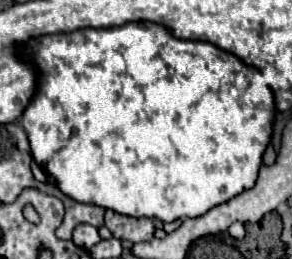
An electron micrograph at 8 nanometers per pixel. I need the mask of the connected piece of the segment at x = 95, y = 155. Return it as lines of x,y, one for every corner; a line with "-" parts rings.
141,21
141,23
127,23
127,25
121,25
121,27
111,27
111,29
79,29
79,31
71,31
71,33
61,33
61,35
45,35
41,39
33,39
25,45
23,49
23,55
27,59
31,59
35,63
35,67
39,69
39,89
37,89
37,95
33,97
31,105
25,109
23,117
21,117
21,123
29,135
29,143
31,143
31,153
37,161
39,167
43,167
51,177
53,177
53,183
63,191
67,193
71,199
79,201
79,203
93,203
93,205
99,205
99,207
105,207
105,209
113,209
121,215
129,215
129,217
153,217
153,219
161,219
163,223
169,223
169,221
175,221
175,219
185,219
185,217
201,217
203,213
207,213
207,209
215,207
215,205
221,205
223,201
229,201
231,197
251,189
257,181
257,173
259,173
259,167
263,163
263,153
267,149
267,145
271,143
271,137
273,137
273,117
275,117
275,95
273,91
269,89
269,85
265,83
263,75
259,69
255,67
249,67
245,63
241,63
241,59
237,59
235,55
211,45
211,43
203,43
203,41
185,41
185,39
175,39
165,27
157,25
157,23
149,23
149,21

